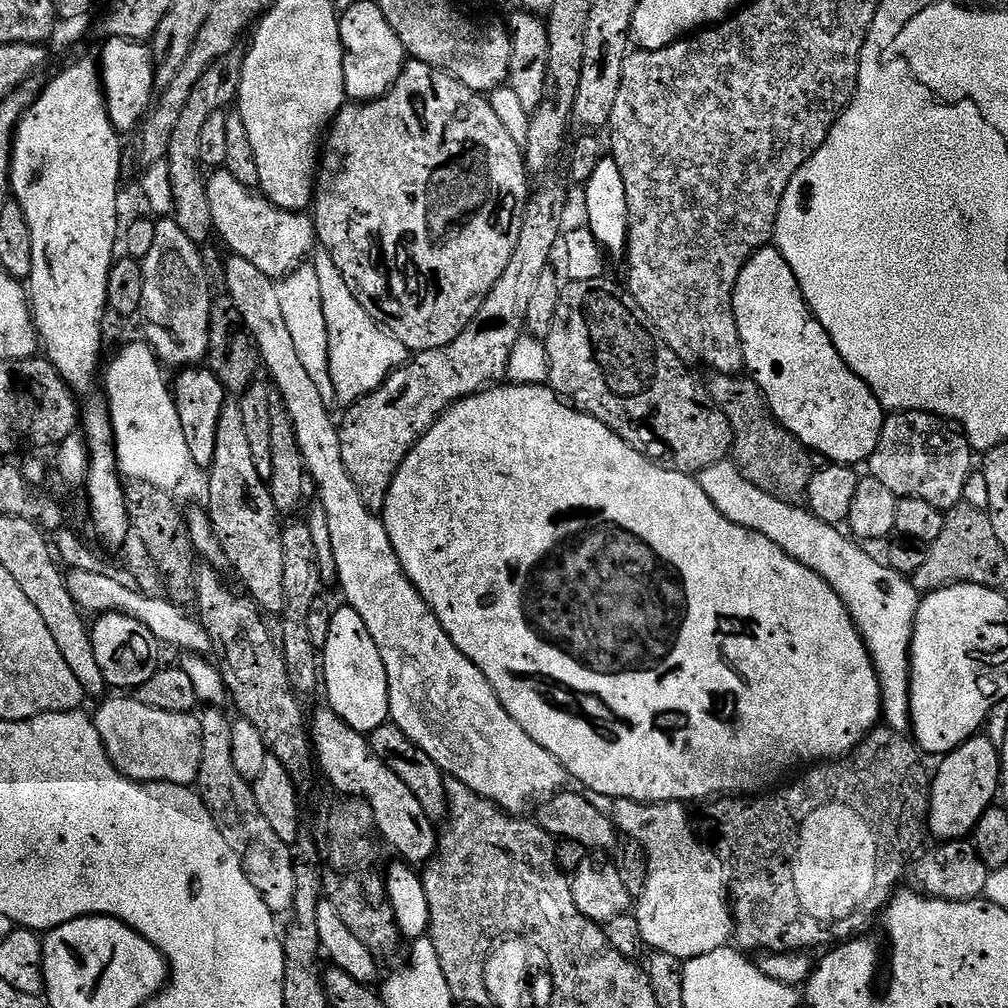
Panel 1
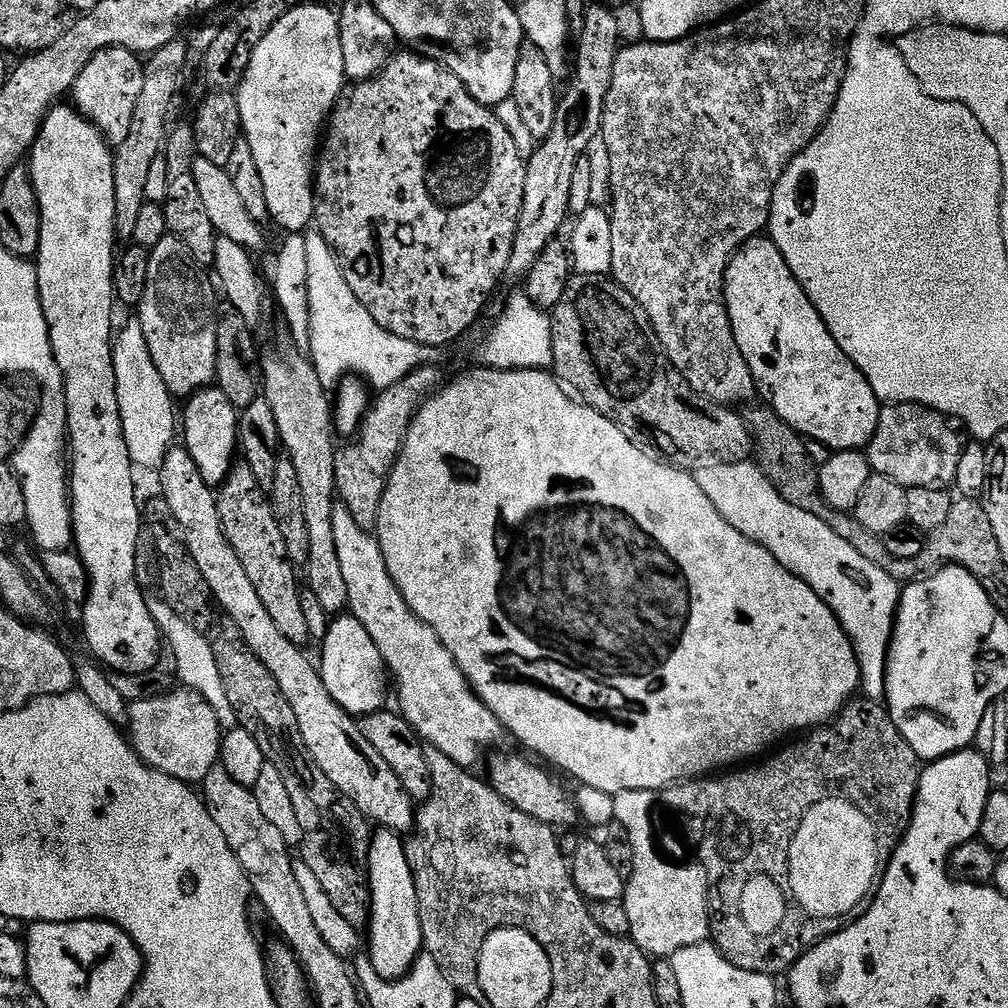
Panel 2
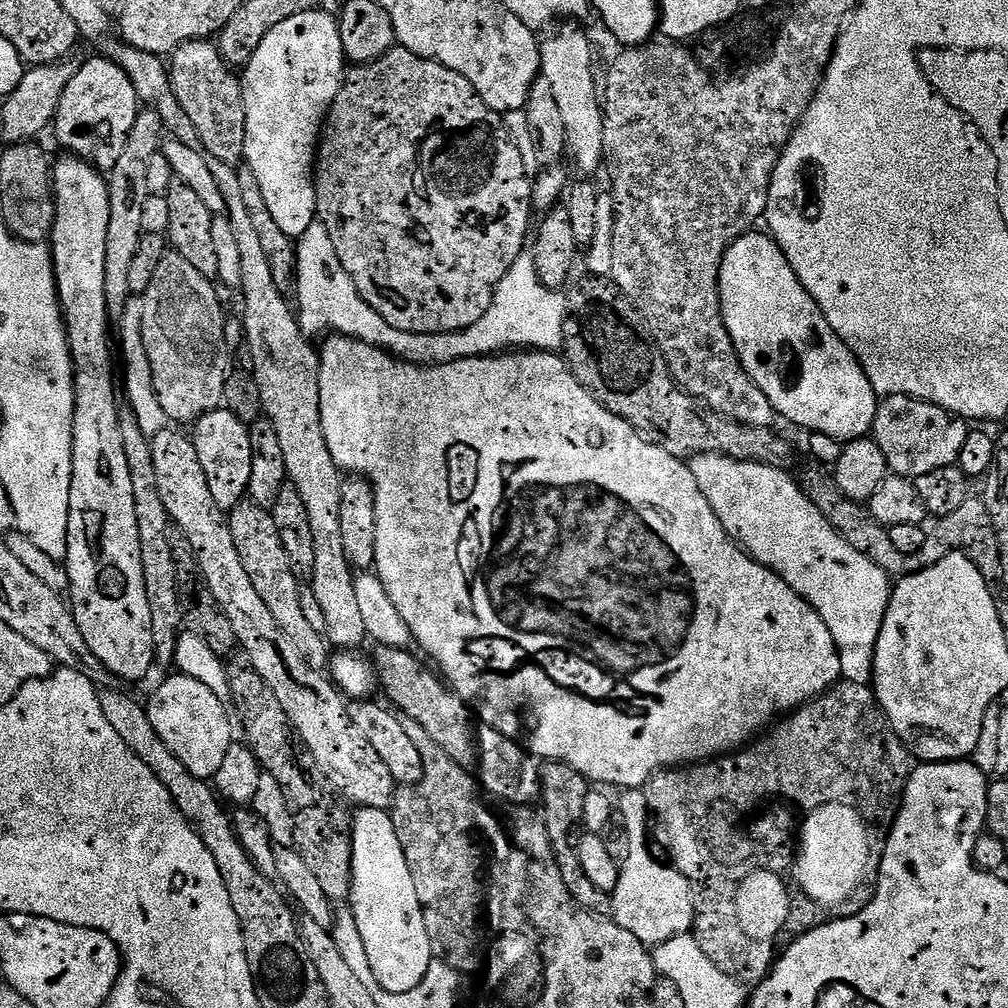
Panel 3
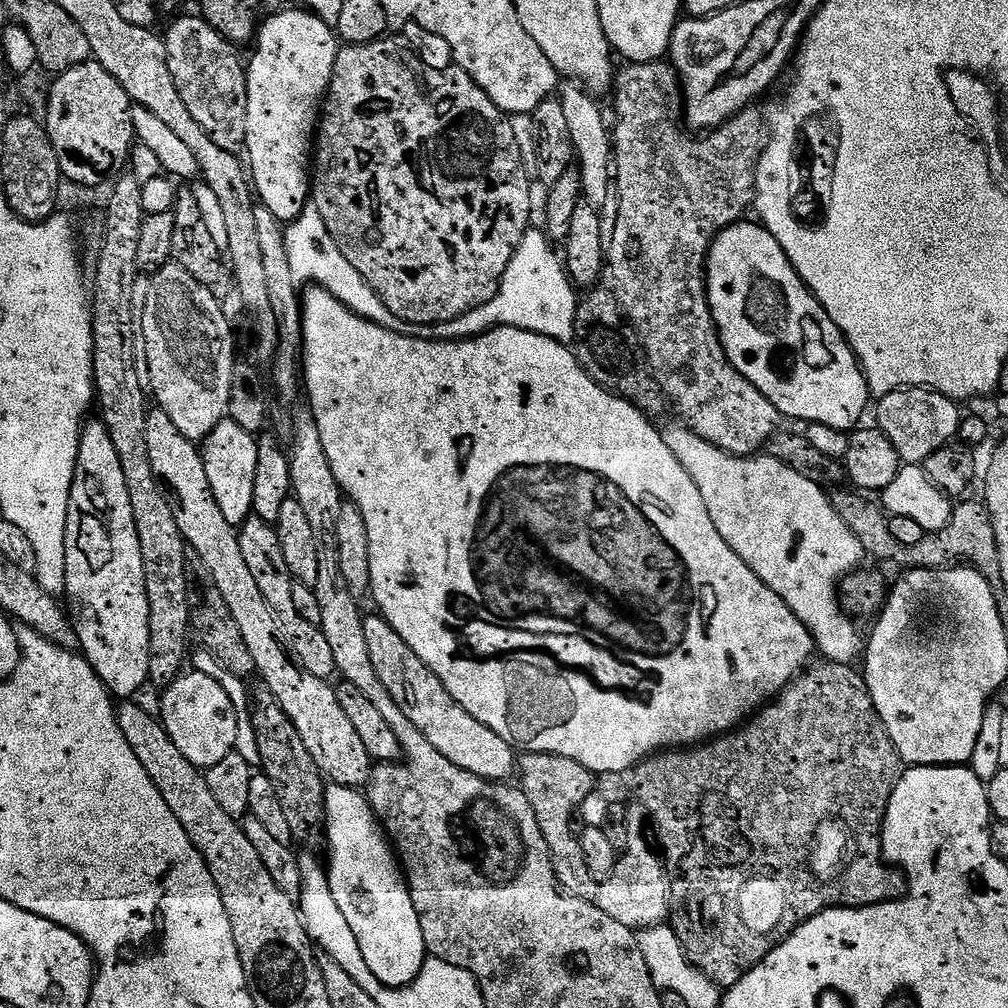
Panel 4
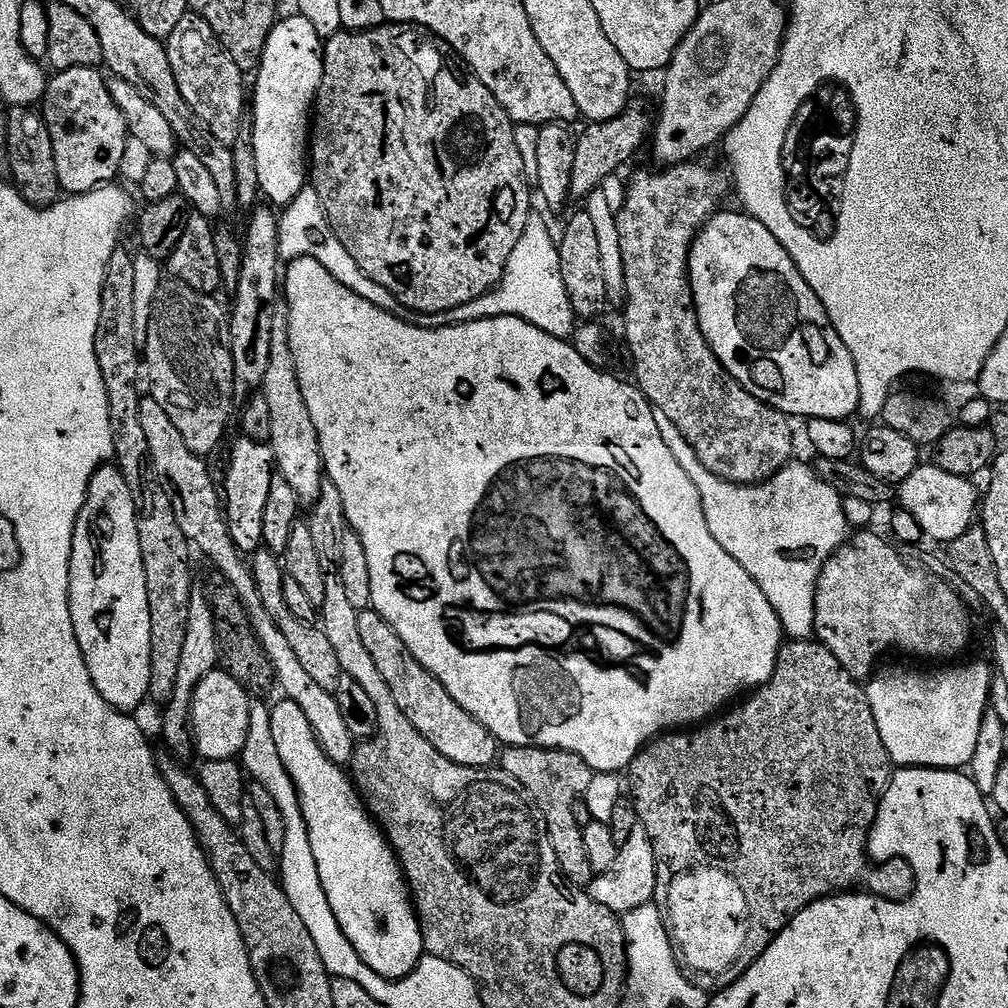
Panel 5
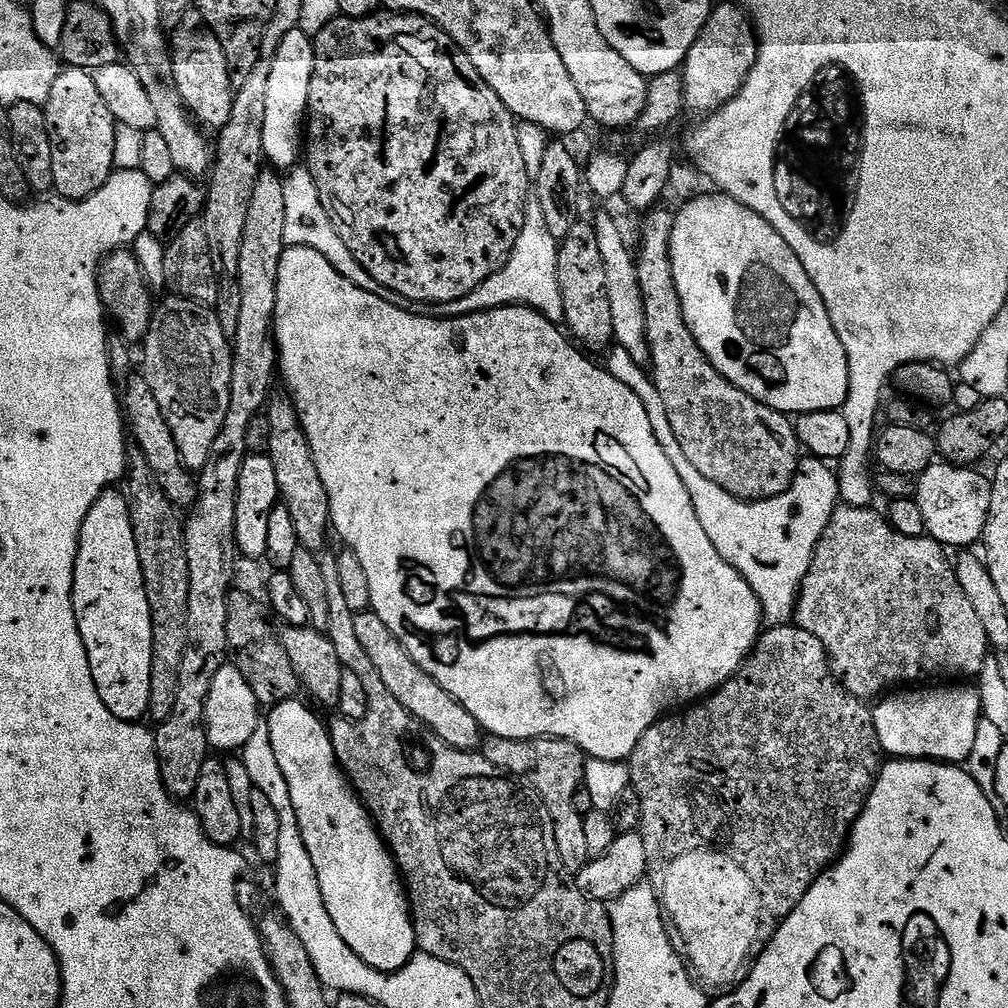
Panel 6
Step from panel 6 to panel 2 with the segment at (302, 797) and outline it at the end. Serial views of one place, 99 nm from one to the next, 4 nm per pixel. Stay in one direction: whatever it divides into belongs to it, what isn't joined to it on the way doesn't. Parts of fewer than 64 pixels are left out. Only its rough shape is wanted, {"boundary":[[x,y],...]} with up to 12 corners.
{"boundary":[[405,841],[368,847],[366,955],[401,980],[424,939]]}

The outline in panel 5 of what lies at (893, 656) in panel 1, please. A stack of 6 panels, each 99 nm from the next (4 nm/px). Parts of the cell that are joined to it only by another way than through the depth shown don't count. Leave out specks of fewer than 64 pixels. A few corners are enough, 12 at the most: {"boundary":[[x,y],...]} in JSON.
{"boundary":[[656,413],[718,546],[762,586],[784,635],[816,631],[816,583],[849,539],[811,463],[718,478]]}

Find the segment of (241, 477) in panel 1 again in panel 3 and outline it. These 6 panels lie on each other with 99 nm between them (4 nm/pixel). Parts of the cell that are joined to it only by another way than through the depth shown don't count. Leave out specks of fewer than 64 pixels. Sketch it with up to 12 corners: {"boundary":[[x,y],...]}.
{"boundary":[[246,498],[227,513],[238,558],[306,666],[330,645],[302,614],[271,511]]}

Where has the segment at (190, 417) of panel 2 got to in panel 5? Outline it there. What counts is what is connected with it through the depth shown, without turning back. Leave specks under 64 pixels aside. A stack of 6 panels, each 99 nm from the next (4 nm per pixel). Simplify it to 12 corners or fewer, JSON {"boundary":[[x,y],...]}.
{"boundary":[[243,438],[222,476],[228,533],[242,554],[264,548],[276,459]]}

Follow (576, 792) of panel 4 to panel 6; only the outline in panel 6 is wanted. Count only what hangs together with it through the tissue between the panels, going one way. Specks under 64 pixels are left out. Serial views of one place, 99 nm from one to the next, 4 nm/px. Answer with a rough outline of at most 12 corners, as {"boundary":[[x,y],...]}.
{"boundary":[[485,735],[482,754],[538,793],[552,819],[561,869],[592,859],[572,803],[584,751],[543,736]]}

